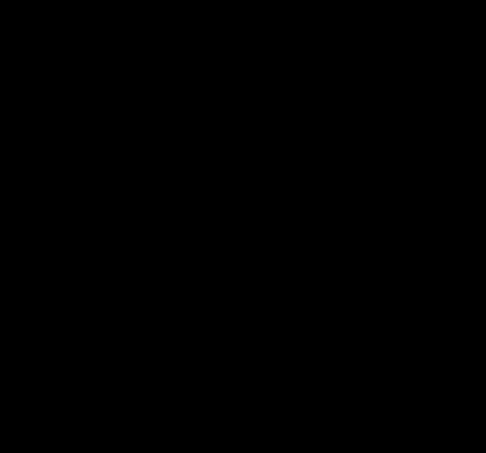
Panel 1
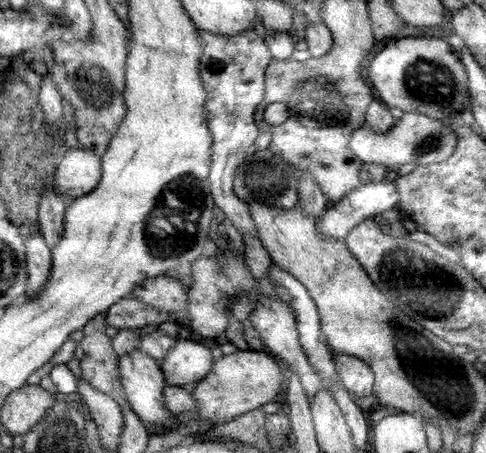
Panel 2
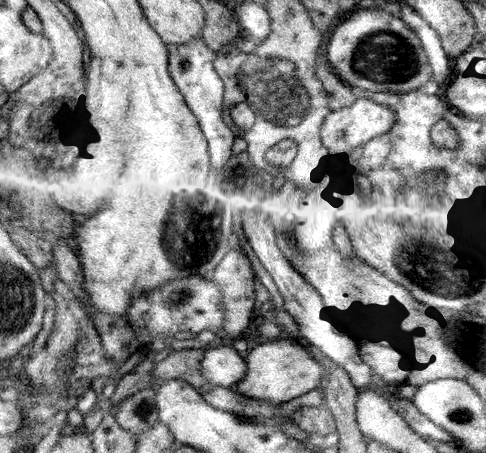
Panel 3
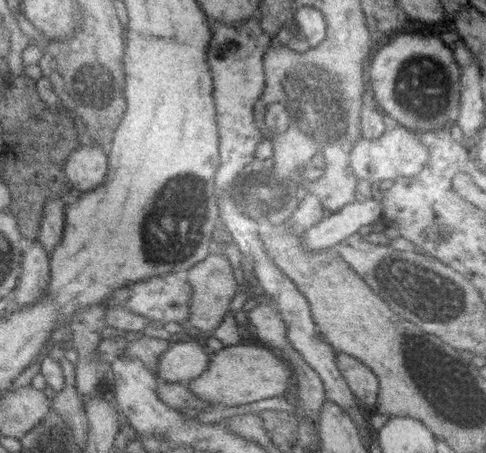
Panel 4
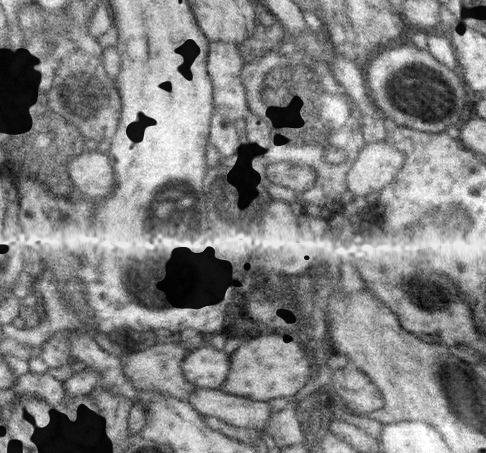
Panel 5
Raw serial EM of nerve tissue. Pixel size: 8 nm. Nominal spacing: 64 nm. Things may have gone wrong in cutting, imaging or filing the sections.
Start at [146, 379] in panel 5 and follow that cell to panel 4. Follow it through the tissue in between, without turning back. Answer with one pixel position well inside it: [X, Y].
[149, 350]

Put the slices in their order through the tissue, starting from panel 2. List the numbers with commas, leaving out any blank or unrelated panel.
2, 4, 3, 5

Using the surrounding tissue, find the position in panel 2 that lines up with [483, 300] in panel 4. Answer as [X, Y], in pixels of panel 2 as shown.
[480, 295]

